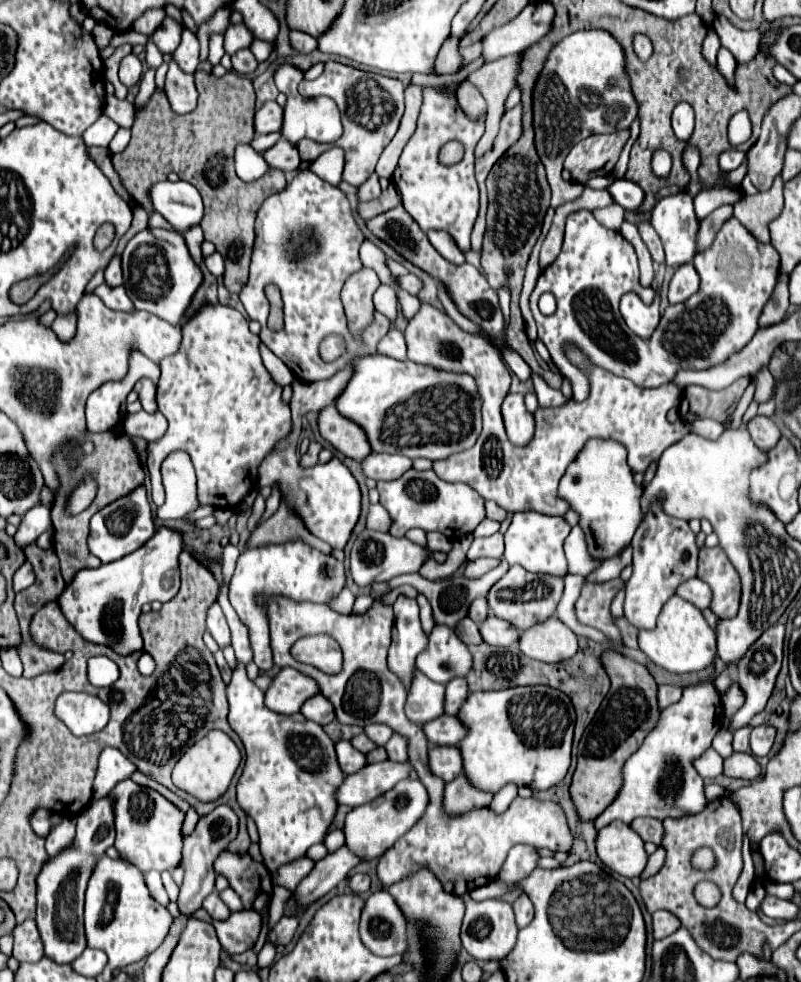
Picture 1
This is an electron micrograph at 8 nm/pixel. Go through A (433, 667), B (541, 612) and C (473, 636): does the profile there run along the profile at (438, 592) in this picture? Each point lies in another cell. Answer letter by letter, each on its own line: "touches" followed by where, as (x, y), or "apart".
A: touches (445, 625)
B: touches (498, 580)
C: touches (460, 621)

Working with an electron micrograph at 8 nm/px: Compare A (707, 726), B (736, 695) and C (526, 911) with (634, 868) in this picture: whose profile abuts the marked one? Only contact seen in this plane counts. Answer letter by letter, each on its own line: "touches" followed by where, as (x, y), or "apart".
A: touches (614, 821)
B: apart
C: apart

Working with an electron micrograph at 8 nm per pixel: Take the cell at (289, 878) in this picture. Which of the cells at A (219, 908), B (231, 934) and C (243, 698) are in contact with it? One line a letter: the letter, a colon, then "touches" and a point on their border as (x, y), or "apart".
A: apart
B: apart
C: touches (288, 863)

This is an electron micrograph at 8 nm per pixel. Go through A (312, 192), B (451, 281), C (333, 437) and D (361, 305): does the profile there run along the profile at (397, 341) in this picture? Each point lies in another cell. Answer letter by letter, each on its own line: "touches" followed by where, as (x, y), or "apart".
A: touches (382, 338)
B: apart
C: apart
D: apart

